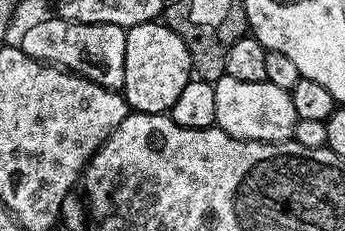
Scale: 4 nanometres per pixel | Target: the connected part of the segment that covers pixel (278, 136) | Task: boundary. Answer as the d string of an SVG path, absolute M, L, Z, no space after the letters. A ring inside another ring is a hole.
M223 76L220 80L215 81L215 86L215 127L221 128L226 134L239 140L278 142L292 139L297 119L294 114L291 92L274 86L269 80L241 82L238 78L229 76Z

